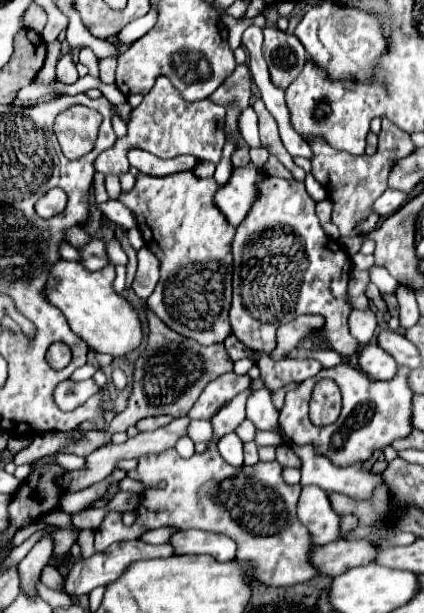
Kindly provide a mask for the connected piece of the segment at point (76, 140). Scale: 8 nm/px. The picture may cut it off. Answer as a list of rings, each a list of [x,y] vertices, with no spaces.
[[[75,105],[57,115],[53,129],[63,153],[73,160],[93,149],[100,125],[101,115],[97,111],[83,105]]]

